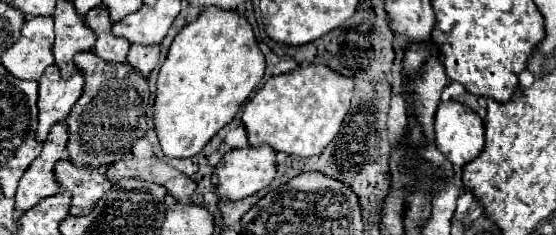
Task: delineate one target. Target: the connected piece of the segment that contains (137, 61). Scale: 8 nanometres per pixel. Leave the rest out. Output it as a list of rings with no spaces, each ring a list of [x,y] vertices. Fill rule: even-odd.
[[[132,44],[126,62],[132,64],[134,68],[138,68],[142,72],[142,76],[148,76],[152,72],[152,68],[158,64],[158,58],[160,58],[160,46],[158,44],[150,44],[150,46]]]

